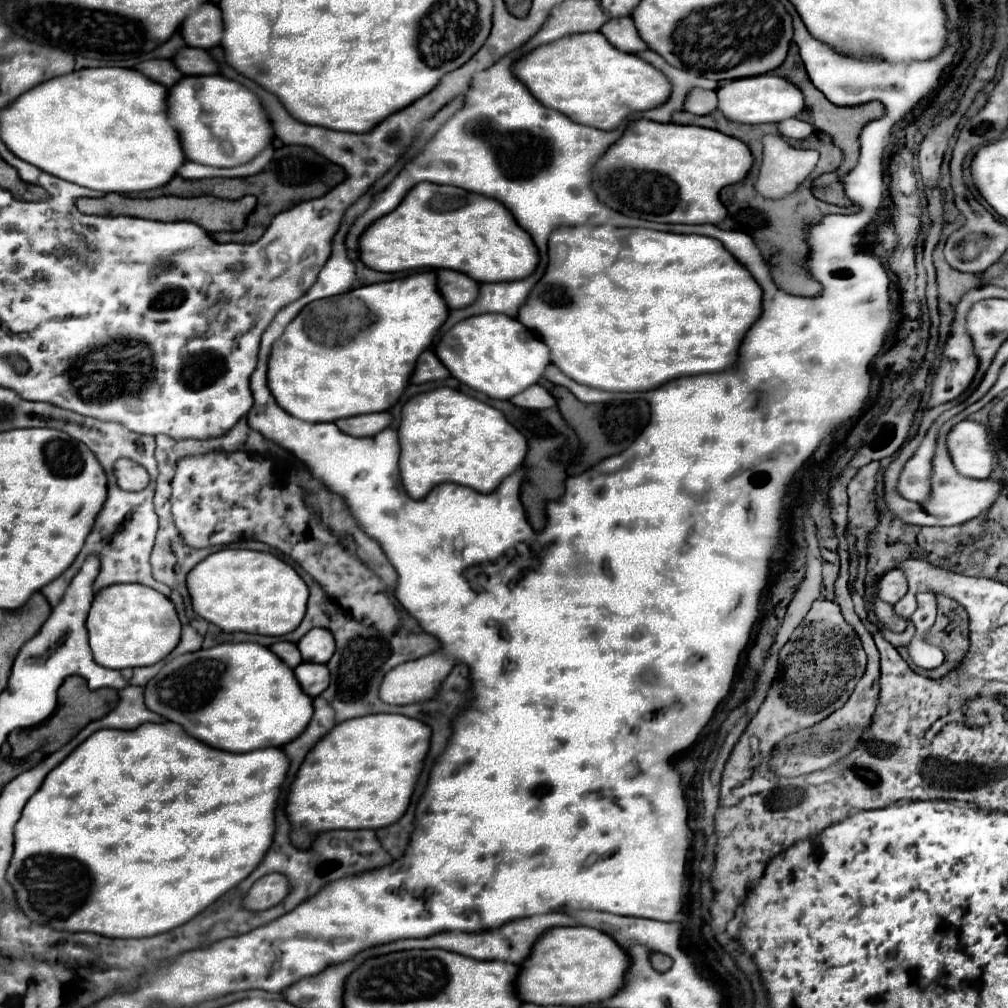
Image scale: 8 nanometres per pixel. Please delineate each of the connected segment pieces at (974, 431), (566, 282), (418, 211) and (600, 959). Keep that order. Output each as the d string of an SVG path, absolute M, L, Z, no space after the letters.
M969 419L961 421L947 435L947 445L953 465L965 477L987 479L997 467L997 457L991 447L991 437L987 425L983 423Z
M573 227L573 229L559 229L559 233L551 235L549 241L549 267L547 273L543 275L543 281L535 285L531 291L527 305L523 305L523 313L519 313L519 321L531 329L541 341L551 349L551 361L573 381L595 387L601 391L651 391L661 387L663 383L685 377L685 375L699 375L699 373L717 373L731 369L737 363L739 357L739 343L751 329L751 325L761 317L761 301L763 301L763 291L759 283L753 279L749 269L741 265L727 249L703 235L675 235L675 233L663 233L663 231L653 231L653 229L613 229L613 227Z
M419 183L387 217L363 233L361 261L383 273L415 269L453 269L479 283L519 281L539 265L531 235L517 225L511 211L497 199L469 193L459 187Z
M555 927L543 933L535 943L535 953L521 965L519 975L519 993L523 993L525 1003L535 1005L565 1005L565 1007L583 1007L591 1003L607 1001L609 997L617 995L625 981L627 969L631 967L629 953L603 931L595 931L591 927Z

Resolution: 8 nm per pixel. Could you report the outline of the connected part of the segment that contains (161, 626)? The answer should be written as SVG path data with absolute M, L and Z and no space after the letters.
M113 585L95 595L87 629L93 657L107 669L155 665L163 661L181 639L181 621L173 601L143 585Z

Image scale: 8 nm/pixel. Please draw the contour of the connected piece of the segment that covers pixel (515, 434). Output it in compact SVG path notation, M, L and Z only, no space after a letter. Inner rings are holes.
M449 387L419 393L405 403L399 443L403 485L415 499L427 497L427 493L441 483L457 483L479 493L491 493L505 477L523 467L527 455L527 439L501 411Z

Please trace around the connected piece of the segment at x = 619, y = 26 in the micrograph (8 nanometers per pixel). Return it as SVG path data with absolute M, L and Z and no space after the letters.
M619 17L615 21L609 21L607 25L603 25L601 33L611 41L611 45L615 45L621 51L639 53L647 49L647 43L639 37L631 17Z

